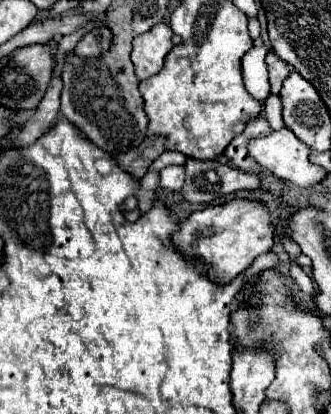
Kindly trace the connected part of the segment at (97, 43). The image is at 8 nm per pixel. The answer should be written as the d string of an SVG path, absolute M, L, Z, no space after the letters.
M107 26L95 28L89 34L85 34L77 46L75 46L75 54L77 56L99 56L101 52L105 52L111 46L111 32Z

